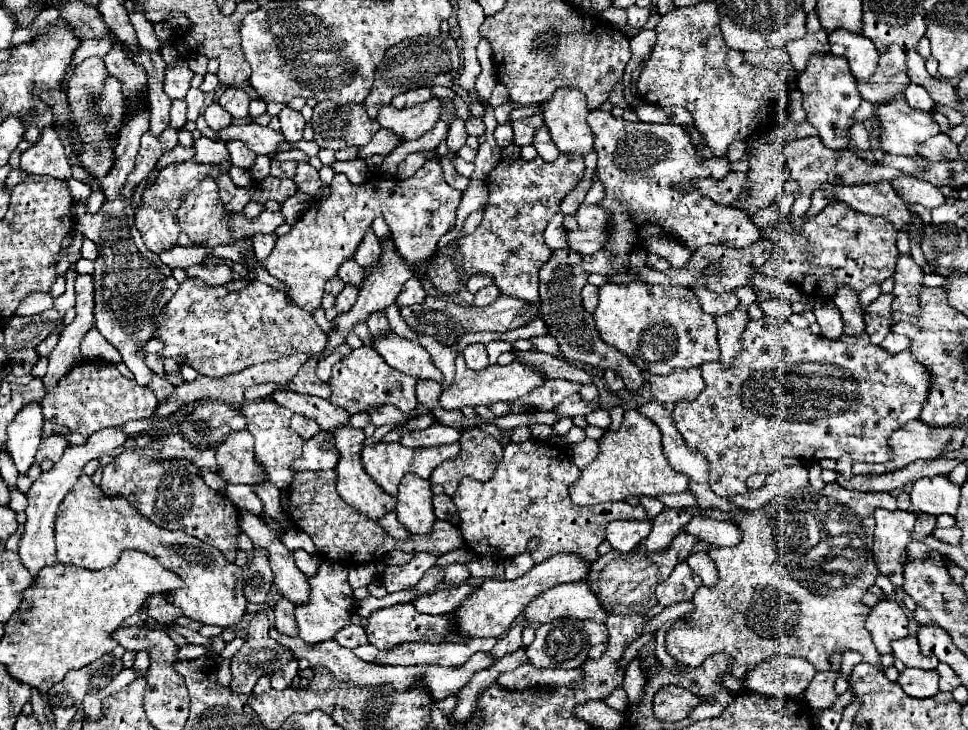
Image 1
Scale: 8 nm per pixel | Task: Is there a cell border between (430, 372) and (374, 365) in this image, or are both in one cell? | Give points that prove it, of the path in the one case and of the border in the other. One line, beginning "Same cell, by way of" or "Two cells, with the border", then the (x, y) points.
Two cells, with the border (375, 349), (393, 369), (407, 374), (409, 377), (418, 378), (419, 381)

